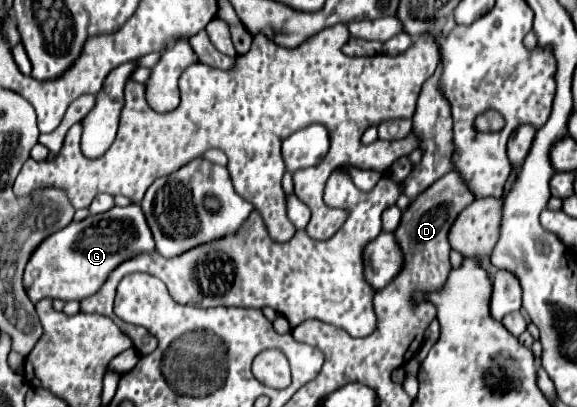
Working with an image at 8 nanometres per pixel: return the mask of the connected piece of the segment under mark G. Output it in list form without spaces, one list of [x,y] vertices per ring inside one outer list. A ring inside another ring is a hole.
[[[115,206],[105,214],[71,222],[63,230],[45,238],[25,268],[23,284],[31,302],[39,302],[41,298],[59,298],[63,302],[83,300],[99,292],[107,276],[123,264],[123,260],[131,260],[131,256],[139,256],[143,252],[155,252],[155,240],[141,206]]]

